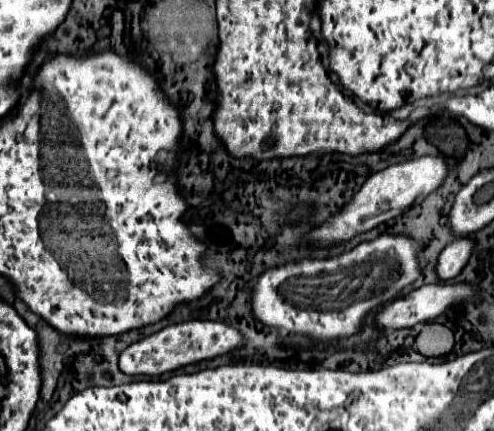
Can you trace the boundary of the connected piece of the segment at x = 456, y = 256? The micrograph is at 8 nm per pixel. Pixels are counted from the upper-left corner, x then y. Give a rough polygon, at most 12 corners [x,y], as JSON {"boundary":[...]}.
{"boundary":[[450,242],[434,268],[440,282],[456,278],[476,242]]}

